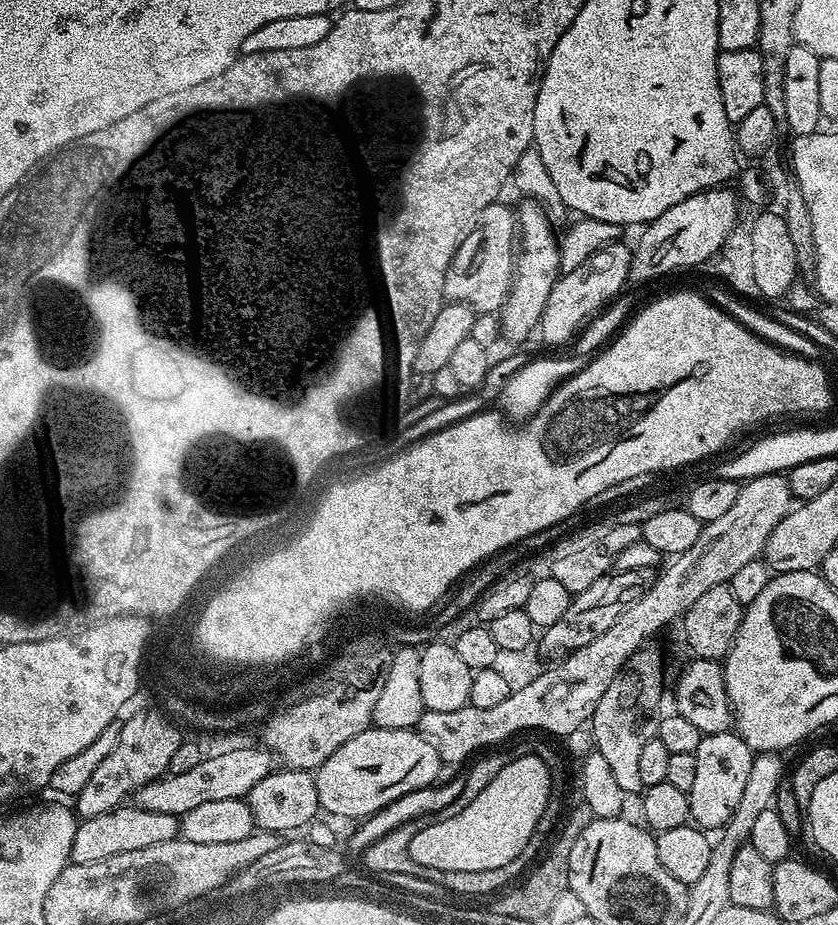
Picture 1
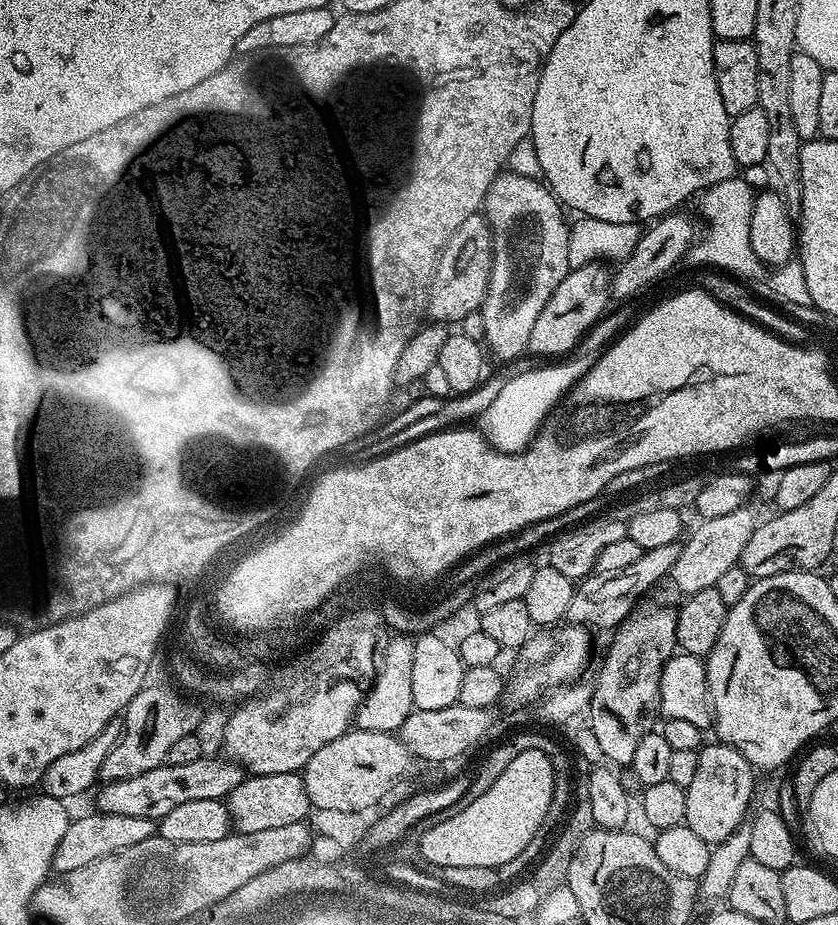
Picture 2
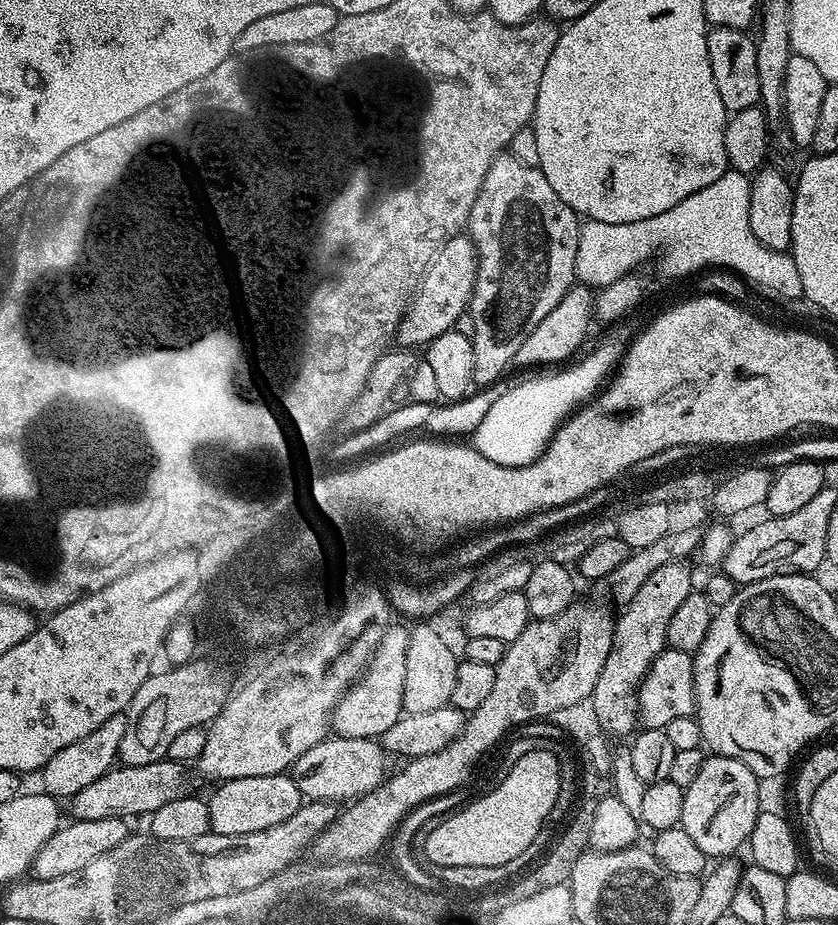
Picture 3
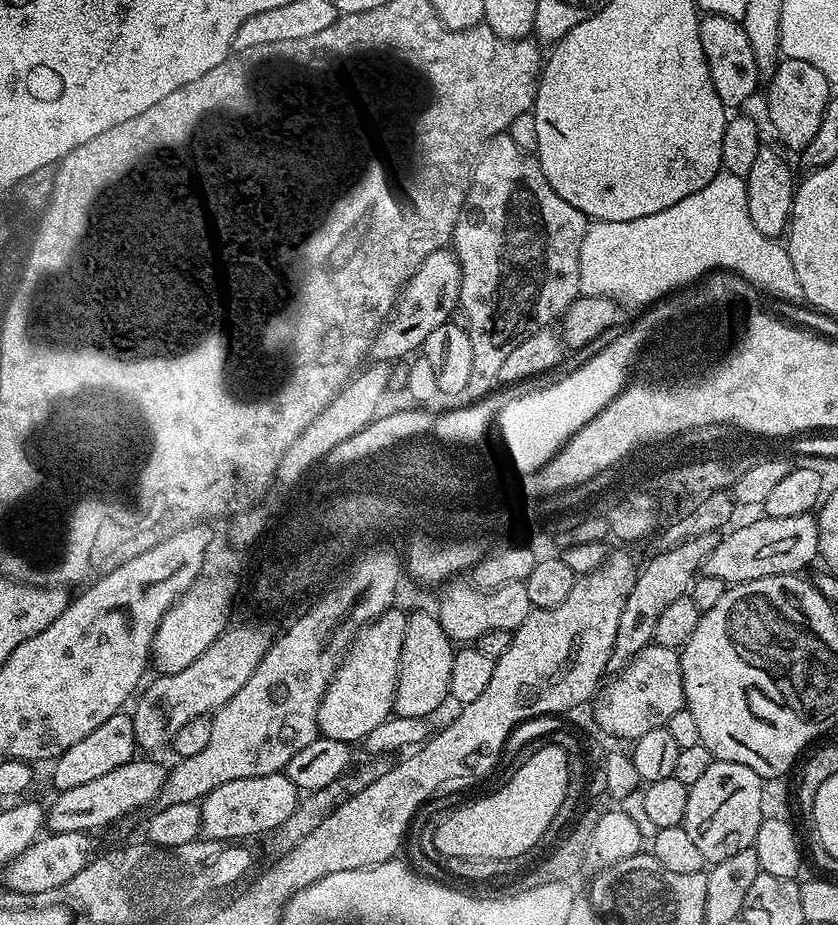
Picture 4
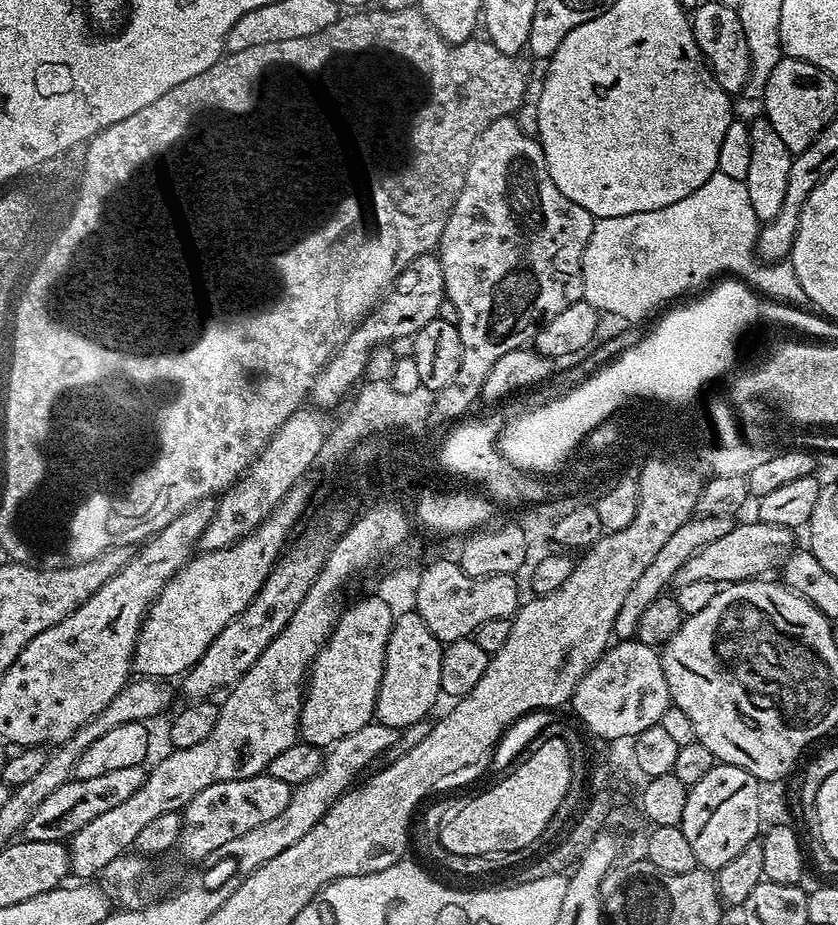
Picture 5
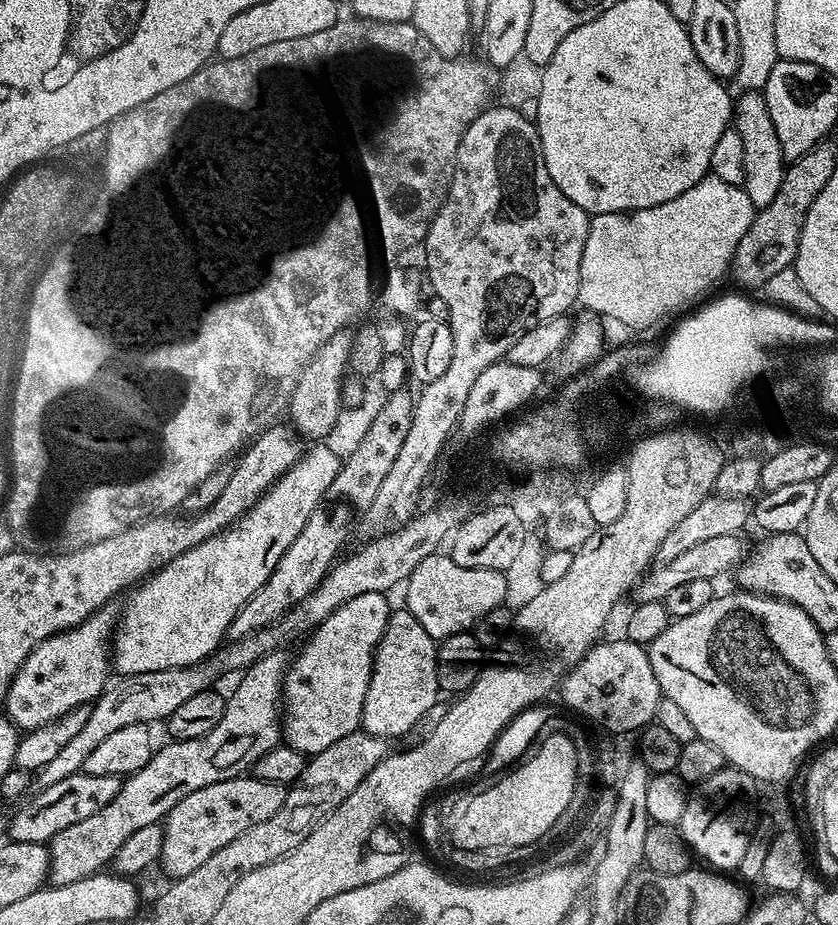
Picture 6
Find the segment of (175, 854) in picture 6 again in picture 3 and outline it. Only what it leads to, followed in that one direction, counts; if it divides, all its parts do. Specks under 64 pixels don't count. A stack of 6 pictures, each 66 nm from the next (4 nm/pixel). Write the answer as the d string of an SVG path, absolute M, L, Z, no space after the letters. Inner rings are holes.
M266 774L258 778L234 778L215 785L207 797L211 831L227 836L254 834L254 830L270 830L278 822L286 822L298 810L302 797L298 786L288 774Z

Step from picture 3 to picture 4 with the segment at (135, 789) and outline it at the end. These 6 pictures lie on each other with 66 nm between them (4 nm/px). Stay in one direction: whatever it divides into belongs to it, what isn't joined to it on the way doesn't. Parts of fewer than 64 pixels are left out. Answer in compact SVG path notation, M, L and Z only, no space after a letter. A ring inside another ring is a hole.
M137 758L126 762L126 766L118 766L118 770L110 770L110 774L102 774L102 778L93 778L86 786L74 786L74 790L59 793L55 797L57 800L46 808L47 831L95 833L95 828L104 828L138 808L146 807L151 800L153 803L159 797L168 773L169 769L156 760Z

